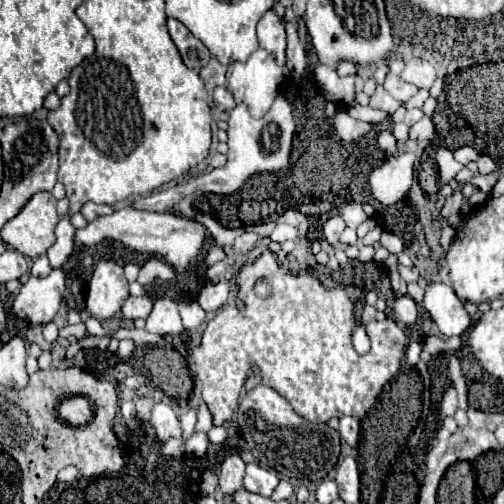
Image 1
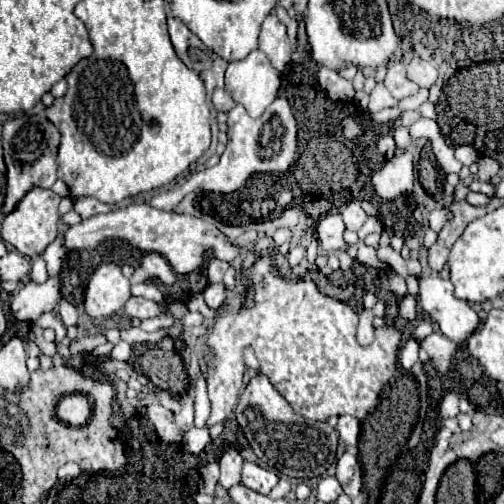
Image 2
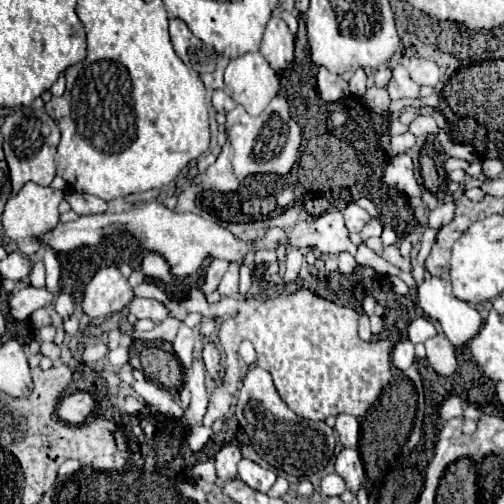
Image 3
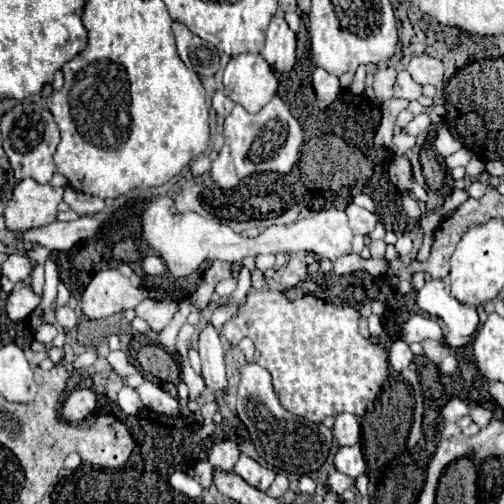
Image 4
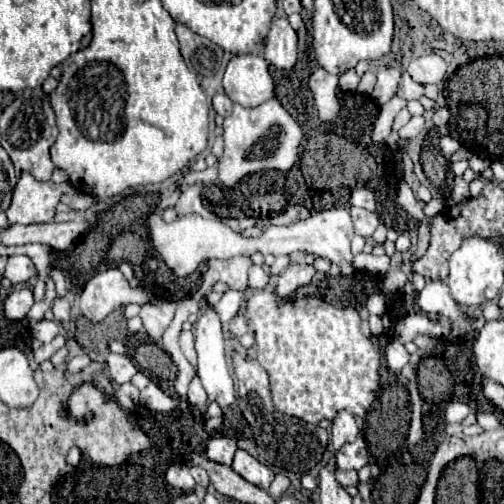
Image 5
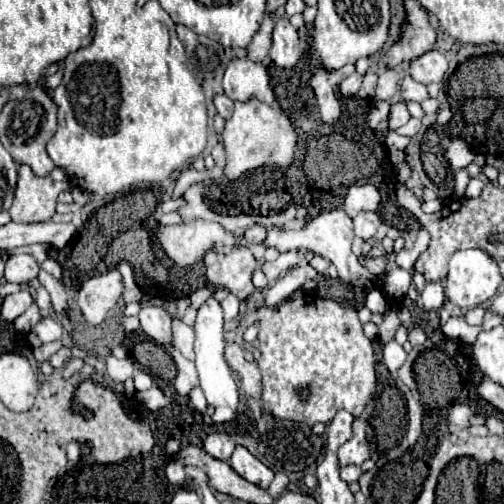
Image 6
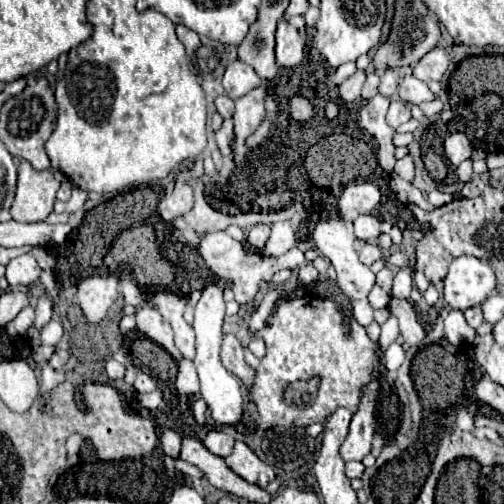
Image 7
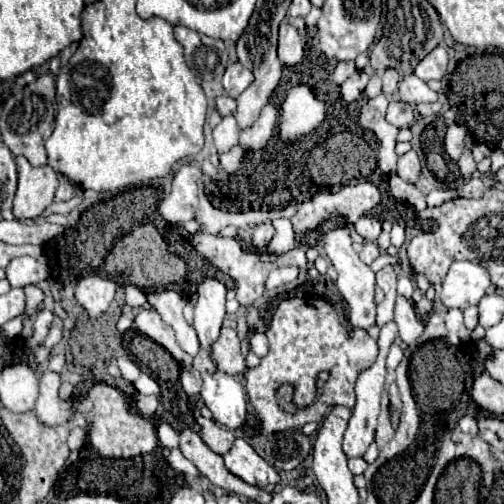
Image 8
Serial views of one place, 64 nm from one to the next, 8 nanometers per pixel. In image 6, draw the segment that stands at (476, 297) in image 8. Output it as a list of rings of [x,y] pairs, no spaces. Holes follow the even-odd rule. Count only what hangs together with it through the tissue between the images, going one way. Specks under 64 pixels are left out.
[[[460,250],[450,260],[450,272],[446,276],[446,296],[454,306],[468,310],[468,308],[488,302],[496,294],[500,282],[502,282],[500,270],[496,268],[496,262],[486,252]]]

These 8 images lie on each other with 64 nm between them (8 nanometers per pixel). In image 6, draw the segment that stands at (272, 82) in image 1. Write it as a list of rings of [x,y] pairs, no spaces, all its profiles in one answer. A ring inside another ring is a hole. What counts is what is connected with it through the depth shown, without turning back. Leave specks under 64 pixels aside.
[[[234,58],[224,72],[224,94],[230,100],[248,100],[256,96],[264,104],[274,106],[276,98],[270,88],[268,68],[252,64],[248,58]]]

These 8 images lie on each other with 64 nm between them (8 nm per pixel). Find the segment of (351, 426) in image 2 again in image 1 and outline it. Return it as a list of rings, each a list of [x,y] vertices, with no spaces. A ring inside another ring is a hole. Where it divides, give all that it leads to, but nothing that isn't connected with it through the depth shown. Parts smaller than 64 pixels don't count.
[[[342,416],[338,432],[354,448],[358,444],[358,436],[360,436],[360,422],[356,418],[352,418],[352,416]]]

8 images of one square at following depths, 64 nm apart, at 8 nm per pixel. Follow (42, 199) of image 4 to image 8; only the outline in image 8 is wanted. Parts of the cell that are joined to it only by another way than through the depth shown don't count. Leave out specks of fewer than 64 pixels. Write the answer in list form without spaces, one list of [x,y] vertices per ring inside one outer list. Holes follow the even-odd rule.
[[[24,156],[16,158],[18,164],[18,192],[14,198],[16,218],[38,218],[44,208],[54,200],[58,188],[58,174],[48,166],[32,166]]]

